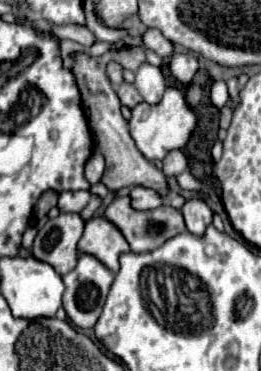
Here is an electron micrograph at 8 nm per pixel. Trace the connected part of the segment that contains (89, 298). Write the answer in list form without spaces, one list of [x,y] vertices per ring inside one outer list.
[[[93,254],[79,256],[77,268],[63,276],[63,308],[71,322],[75,322],[79,328],[95,326],[113,276],[115,274]]]

